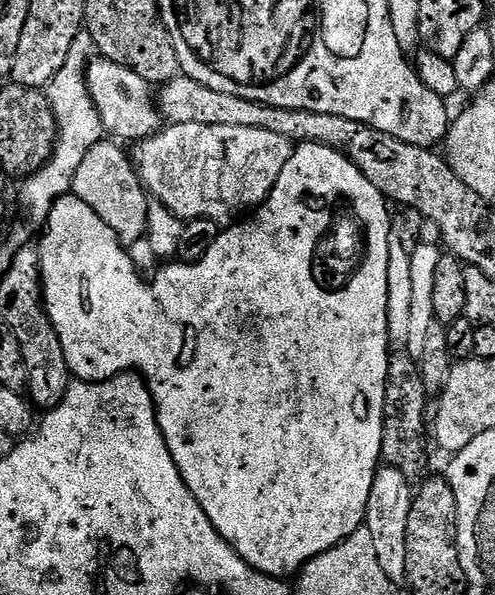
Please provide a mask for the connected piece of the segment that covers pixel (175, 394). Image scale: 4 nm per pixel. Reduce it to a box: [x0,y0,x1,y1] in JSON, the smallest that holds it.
[38,142,390,579]

